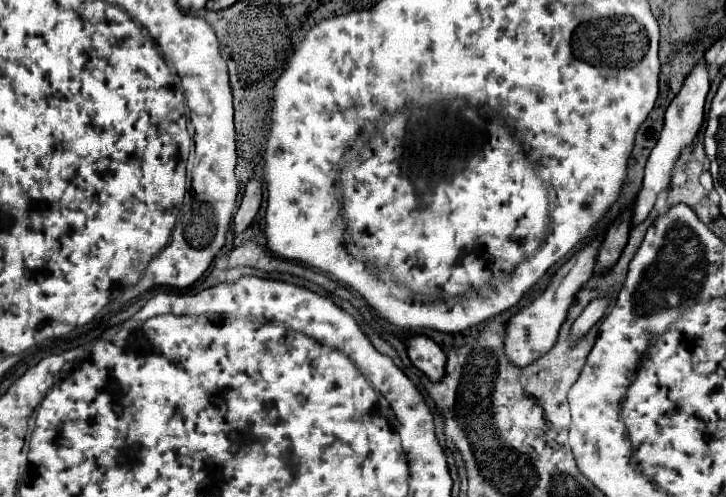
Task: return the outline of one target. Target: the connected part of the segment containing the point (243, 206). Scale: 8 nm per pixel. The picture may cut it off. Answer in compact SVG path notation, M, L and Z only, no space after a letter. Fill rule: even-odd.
M250 179L248 185L244 187L244 197L238 207L238 213L234 217L234 235L246 231L250 223L254 221L258 209L262 203L262 183L258 179Z

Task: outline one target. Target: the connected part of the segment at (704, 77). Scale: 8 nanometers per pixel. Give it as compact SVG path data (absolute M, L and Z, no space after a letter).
M698 63L692 69L692 73L686 77L682 91L672 99L670 107L666 109L662 135L660 135L656 147L652 149L652 153L648 157L646 171L644 171L644 185L640 189L640 193L638 193L636 203L634 203L634 209L632 209L632 227L636 227L638 223L642 223L648 217L648 213L654 207L654 201L656 201L658 193L662 193L662 191L666 191L670 187L670 177L672 177L672 173L676 169L676 161L680 159L680 153L686 147L694 145L694 141L698 137L698 131L702 127L702 121L704 121L704 103L706 103L708 87L710 87L708 67L706 67L706 63Z

